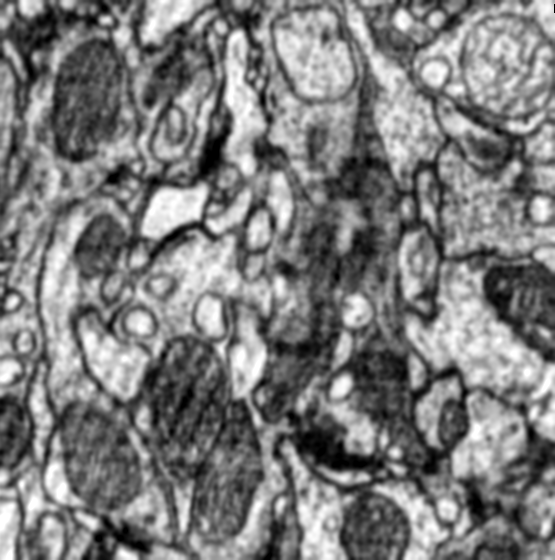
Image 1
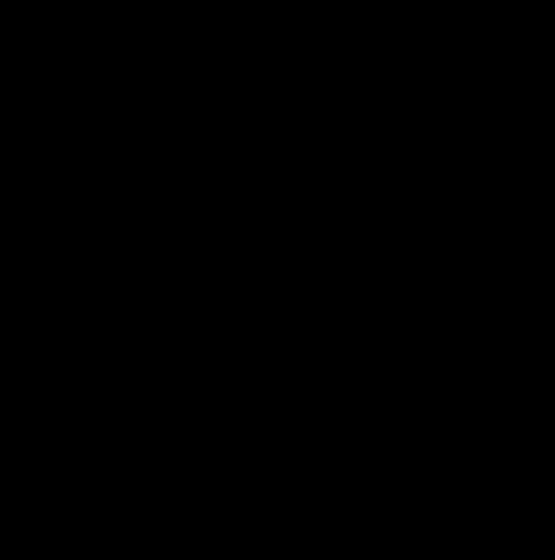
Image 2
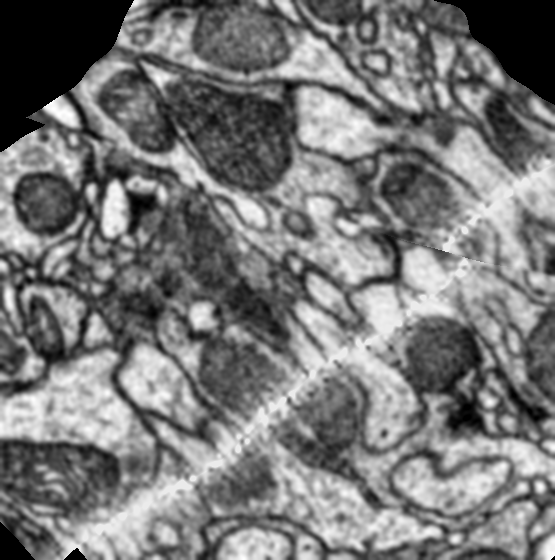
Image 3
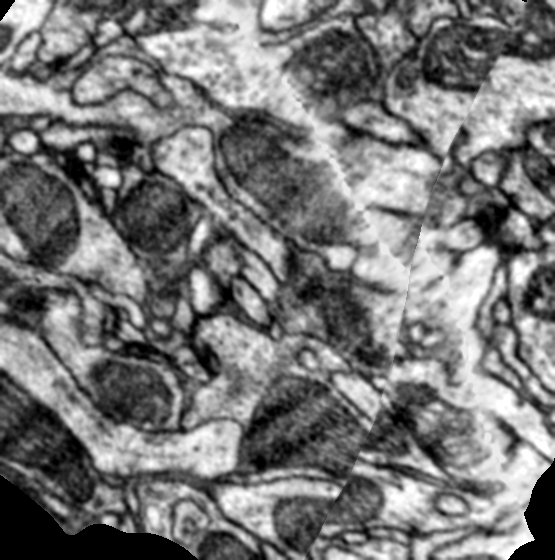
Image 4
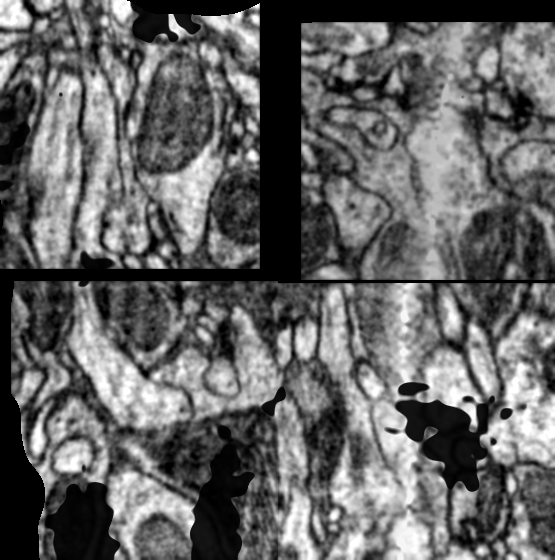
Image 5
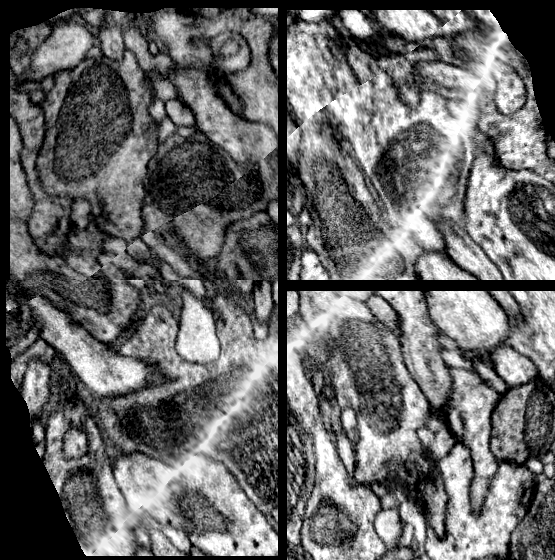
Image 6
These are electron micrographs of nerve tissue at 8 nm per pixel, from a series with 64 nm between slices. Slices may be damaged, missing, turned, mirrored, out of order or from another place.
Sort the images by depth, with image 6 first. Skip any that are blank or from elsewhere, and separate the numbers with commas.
6, 5, 4, 3, 1

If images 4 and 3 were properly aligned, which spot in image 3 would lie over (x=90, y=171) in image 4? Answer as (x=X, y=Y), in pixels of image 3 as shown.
(x=503, y=403)

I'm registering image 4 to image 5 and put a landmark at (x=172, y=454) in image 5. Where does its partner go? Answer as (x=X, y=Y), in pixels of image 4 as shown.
(x=251, y=462)

